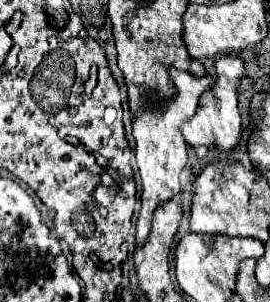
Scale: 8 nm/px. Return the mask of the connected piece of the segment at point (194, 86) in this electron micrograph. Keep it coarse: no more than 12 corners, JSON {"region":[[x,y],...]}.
{"region":[[169,69],[177,95],[133,123],[143,183],[135,249],[157,207],[179,195],[181,123],[213,77]]}

